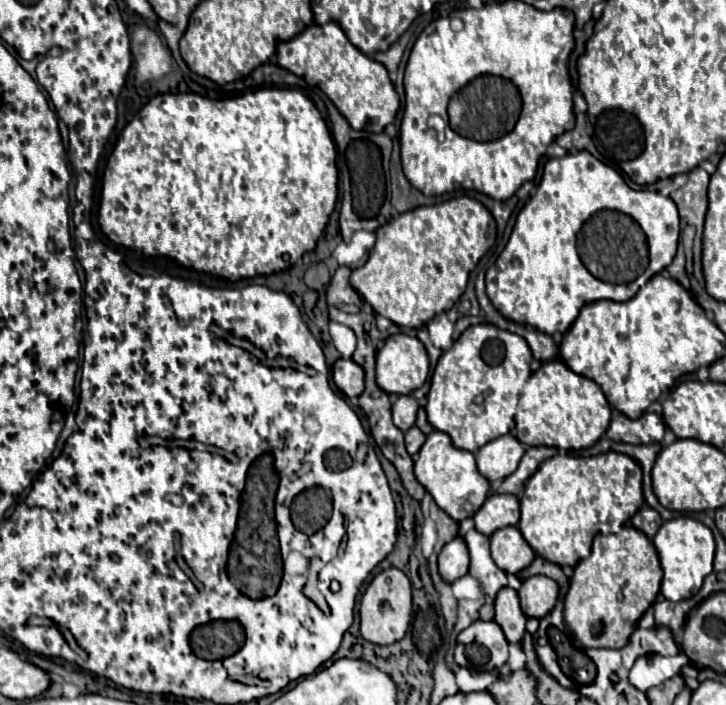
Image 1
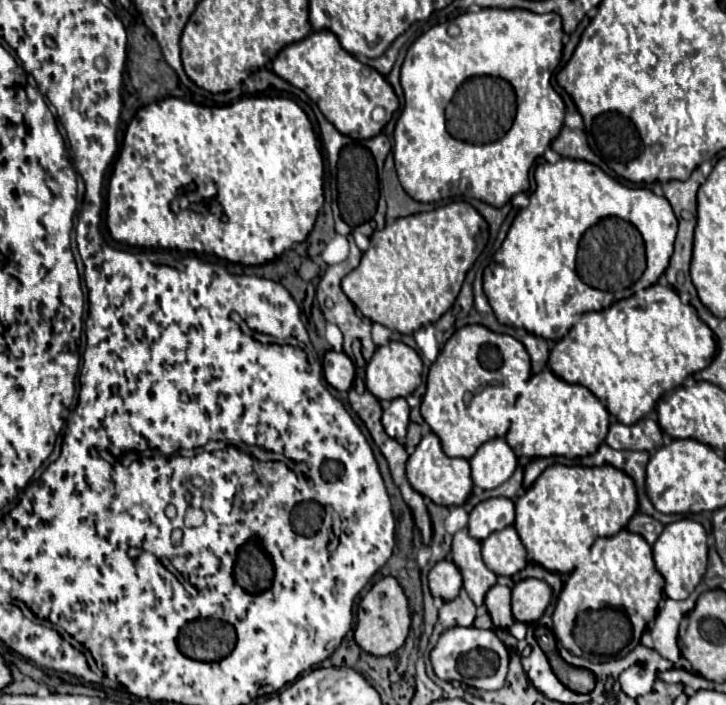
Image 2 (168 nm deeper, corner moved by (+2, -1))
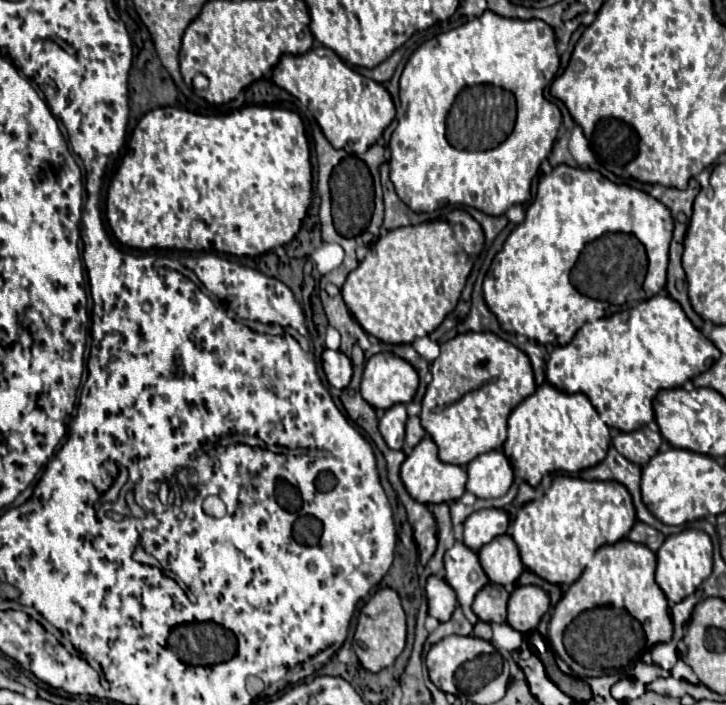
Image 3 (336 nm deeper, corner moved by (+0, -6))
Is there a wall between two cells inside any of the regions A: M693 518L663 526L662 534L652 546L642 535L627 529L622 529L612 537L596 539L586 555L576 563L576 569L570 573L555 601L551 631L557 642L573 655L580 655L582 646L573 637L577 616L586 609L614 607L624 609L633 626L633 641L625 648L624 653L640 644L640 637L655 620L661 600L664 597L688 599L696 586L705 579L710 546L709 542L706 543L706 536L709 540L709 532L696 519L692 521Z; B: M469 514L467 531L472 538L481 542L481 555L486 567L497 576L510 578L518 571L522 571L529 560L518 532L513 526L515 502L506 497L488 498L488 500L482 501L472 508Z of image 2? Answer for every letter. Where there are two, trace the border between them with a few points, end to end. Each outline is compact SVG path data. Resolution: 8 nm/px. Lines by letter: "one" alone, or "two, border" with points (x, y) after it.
A: two, border (652, 546), (651, 550), (655, 569), (664, 581), (662, 587), (664, 596)
B: two, border (512, 526), (509, 525), (499, 530), (494, 530), (481, 542)

